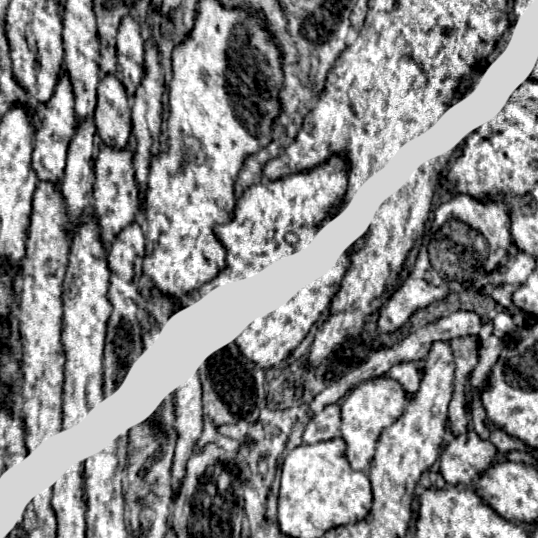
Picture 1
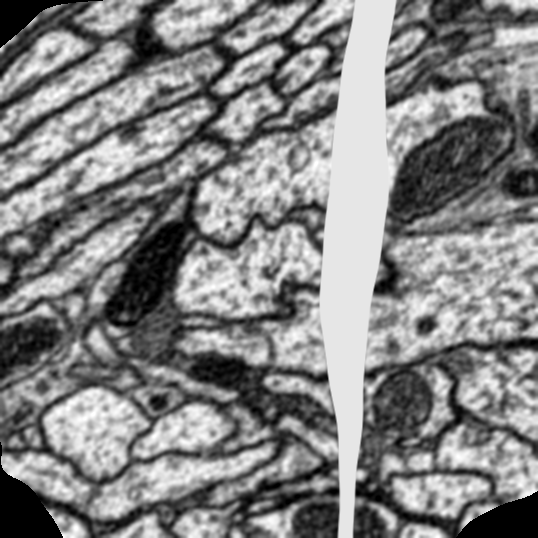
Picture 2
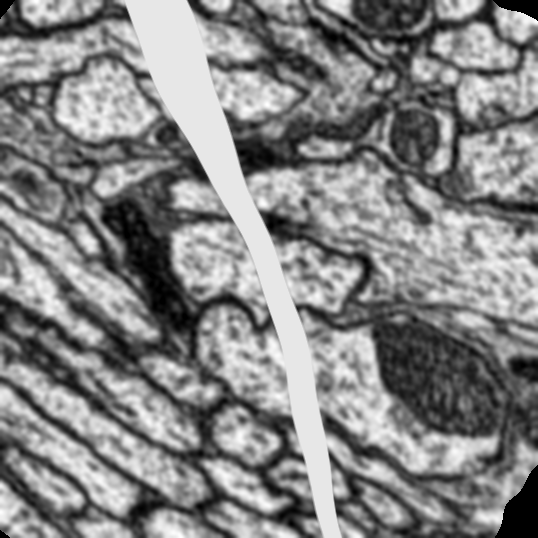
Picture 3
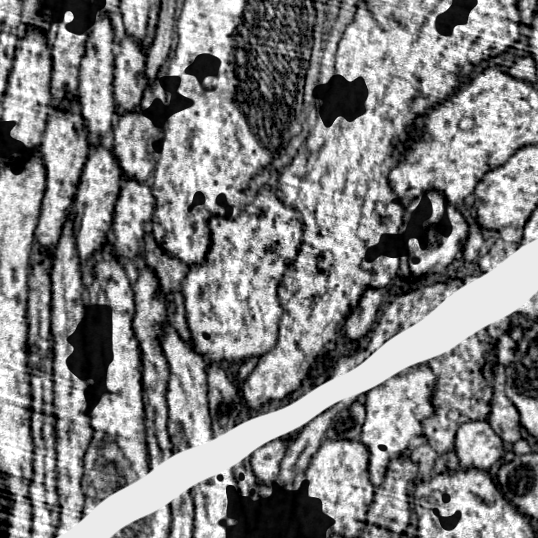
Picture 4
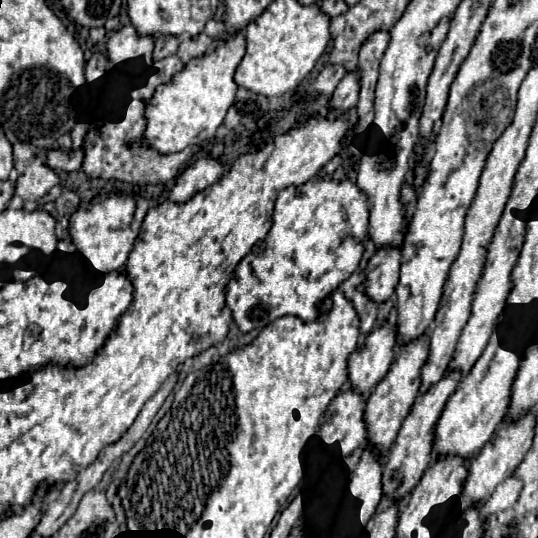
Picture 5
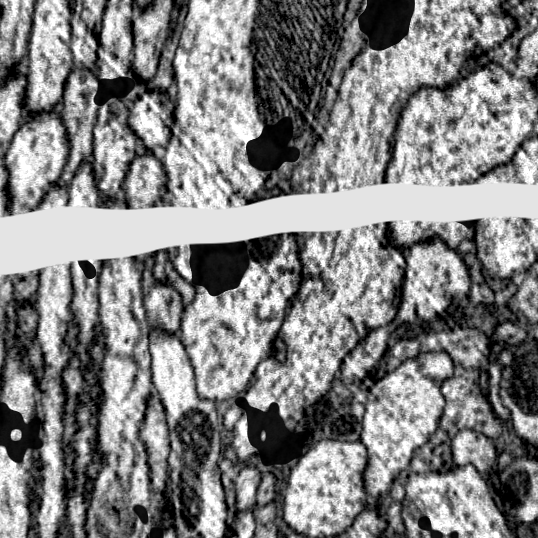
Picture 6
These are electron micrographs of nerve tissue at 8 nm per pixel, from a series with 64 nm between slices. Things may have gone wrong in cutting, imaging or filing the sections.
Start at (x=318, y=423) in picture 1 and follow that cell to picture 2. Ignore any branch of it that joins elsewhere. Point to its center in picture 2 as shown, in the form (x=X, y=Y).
(x=155, y=403)

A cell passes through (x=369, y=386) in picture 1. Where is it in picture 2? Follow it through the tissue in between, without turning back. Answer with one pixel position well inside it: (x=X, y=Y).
(x=195, y=427)

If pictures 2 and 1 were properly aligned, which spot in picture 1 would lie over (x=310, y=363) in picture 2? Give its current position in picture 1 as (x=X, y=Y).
(x=390, y=283)

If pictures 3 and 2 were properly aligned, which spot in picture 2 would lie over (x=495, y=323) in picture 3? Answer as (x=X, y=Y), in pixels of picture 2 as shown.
(x=496, y=220)

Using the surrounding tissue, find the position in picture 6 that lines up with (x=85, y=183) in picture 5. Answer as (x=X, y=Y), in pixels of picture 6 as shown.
(x=472, y=316)

